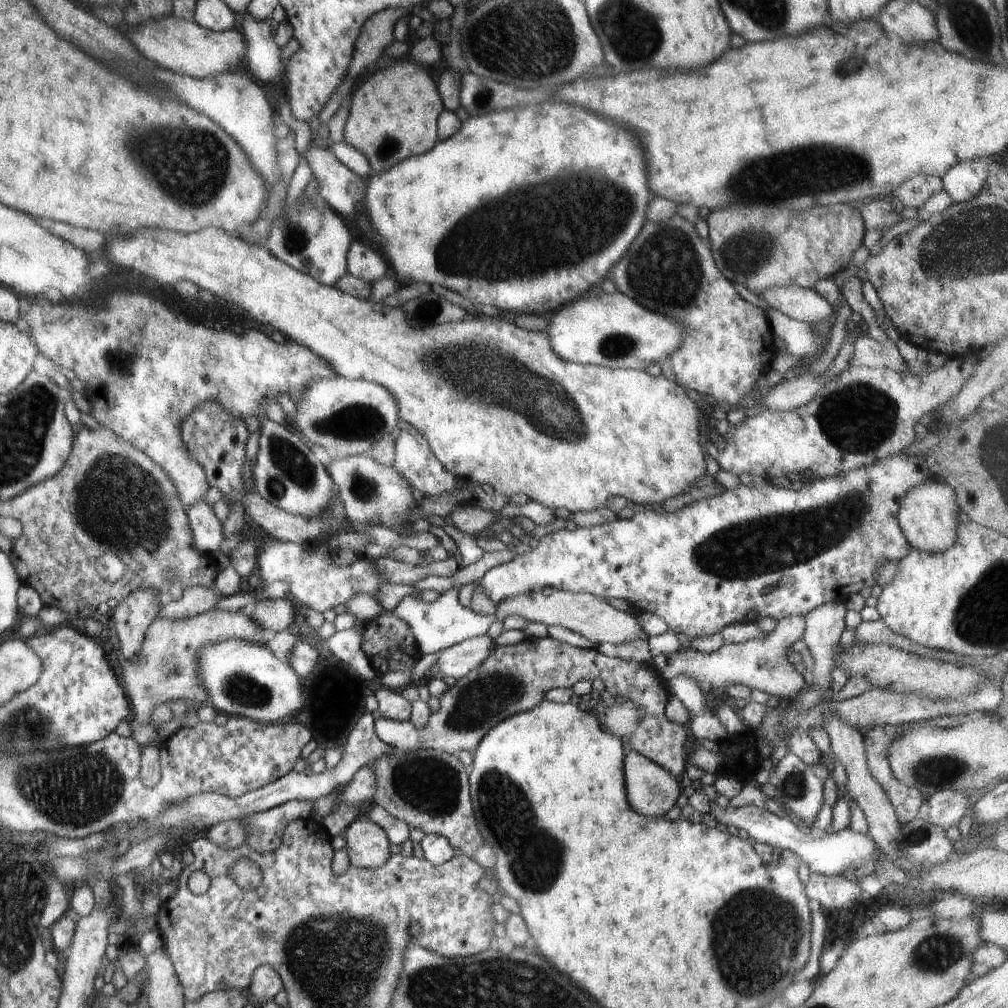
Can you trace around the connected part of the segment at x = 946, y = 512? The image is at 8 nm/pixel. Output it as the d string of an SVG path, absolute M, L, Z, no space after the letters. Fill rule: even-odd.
M931 476L928 482L912 488L900 502L897 515L898 523L904 538L911 548L918 548L918 552L938 554L948 550L956 542L956 530L960 523L960 510L957 506L956 492L950 486L941 484Z

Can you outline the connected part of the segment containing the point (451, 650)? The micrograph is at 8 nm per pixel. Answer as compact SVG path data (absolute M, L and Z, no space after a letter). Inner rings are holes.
M488 635L473 637L438 652L439 658L436 664L444 676L459 680L469 674L470 670L480 666L480 662L486 660L486 656L492 654L496 646Z

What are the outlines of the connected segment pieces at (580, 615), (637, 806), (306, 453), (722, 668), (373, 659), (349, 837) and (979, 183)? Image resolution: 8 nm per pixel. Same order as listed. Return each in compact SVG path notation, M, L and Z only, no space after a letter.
M542 590L518 594L516 598L502 600L496 606L495 616L503 621L510 616L522 616L529 623L542 623L556 625L576 632L594 643L630 644L634 640L649 639L648 634L640 628L636 620L636 612L622 612L616 610L604 599L598 599L589 593L568 592L568 590L556 590L550 596L545 596Z
M635 751L626 754L623 761L623 772L628 804L634 810L638 810L642 816L648 816L648 818L664 817L677 804L681 792L687 789L682 778L670 774L660 764L652 762Z
M267 416L260 422L258 456L252 468L253 490L264 500L292 516L320 516L332 504L332 500L339 496L326 466L323 466L311 448L302 442L300 434L289 426L276 424Z
M796 614L778 621L776 628L768 633L766 638L762 638L762 640L724 644L724 646L720 646L718 650L710 652L710 654L704 654L704 652L698 652L698 650L693 650L688 647L685 650L674 652L674 654L654 656L652 657L650 664L653 668L656 668L656 672L660 674L660 677L665 682L672 680L672 678L676 678L676 676L688 676L688 678L692 678L692 680L700 686L700 690L704 693L708 693L709 689L715 689L722 690L722 693L725 695L728 686L740 684L750 687L750 689L768 693L771 695L773 701L777 701L781 698L795 699L807 689L807 683L805 682L805 679L802 678L802 675L798 674L793 665L788 662L786 654L788 654L788 650L794 642L802 640L804 628L806 628L805 623L806 620L804 620L804 616Z
M392 612L378 614L376 618L371 620L357 619L355 626L362 628L360 630L362 652L364 652L369 664L372 664L372 668L376 670L377 675L384 675L387 672L408 672L408 670L414 669L422 656L418 654L416 640L410 632L410 626Z
M359 817L342 834L346 839L346 850L350 866L366 870L382 868L390 858L390 842L384 830L370 822L366 817Z
M988 159L968 160L956 164L953 168L950 168L941 177L943 183L943 190L950 194L952 198L952 204L960 204L960 202L966 202L978 195L986 188L987 170L990 161Z

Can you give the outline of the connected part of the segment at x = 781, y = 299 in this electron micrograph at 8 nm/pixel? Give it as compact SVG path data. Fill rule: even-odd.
M796 286L768 288L759 296L768 304L769 309L778 310L801 322L818 324L828 320L834 313L834 308L813 289Z

